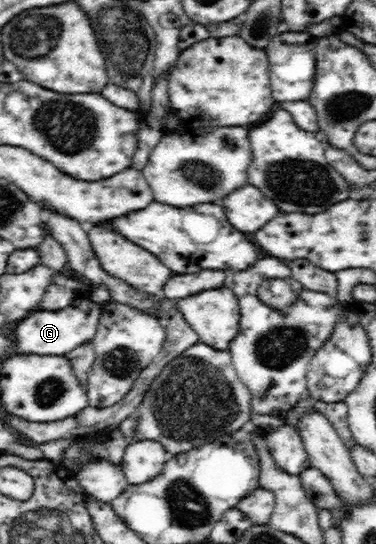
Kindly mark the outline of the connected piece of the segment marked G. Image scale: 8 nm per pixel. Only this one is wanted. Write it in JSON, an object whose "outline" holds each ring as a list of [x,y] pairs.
{"outline":[[[86,300],[80,306],[68,306],[67,308],[56,310],[56,312],[34,312],[29,314],[24,320],[20,321],[16,328],[16,342],[18,342],[18,350],[22,354],[37,355],[67,355],[76,347],[92,342],[96,335],[100,318],[102,314],[102,306]]]}

